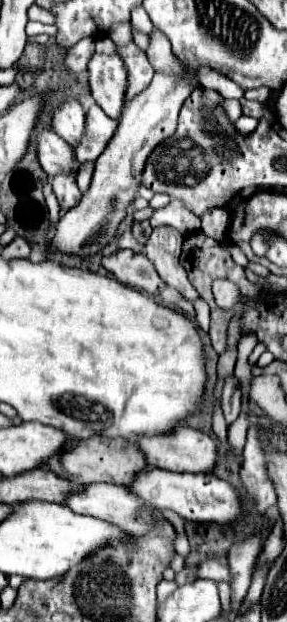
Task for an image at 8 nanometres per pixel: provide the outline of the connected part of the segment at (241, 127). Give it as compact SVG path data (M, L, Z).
M244 115L236 121L236 129L238 129L242 135L252 133L252 131L256 129L256 125L258 125L258 121L256 121L256 119L252 119L252 117L244 117Z

